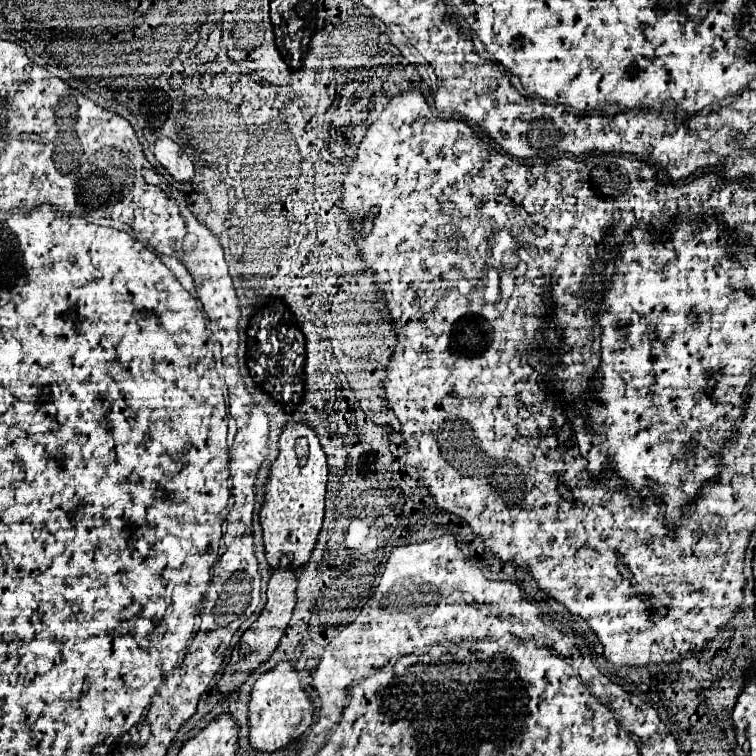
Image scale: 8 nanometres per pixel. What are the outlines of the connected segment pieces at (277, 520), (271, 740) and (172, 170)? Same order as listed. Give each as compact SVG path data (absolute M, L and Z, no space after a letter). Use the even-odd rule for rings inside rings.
M292 422L280 436L280 454L272 466L266 486L266 502L260 510L266 560L270 568L278 568L282 556L288 556L292 570L308 564L318 534L322 530L326 476L326 456L314 430L310 430L306 424ZM300 440L304 440L304 454L296 452Z
M278 662L278 666L262 674L252 690L252 700L248 704L248 740L256 752L276 752L292 742L296 742L312 724L314 706L308 700L304 688L300 686L300 676L290 662Z
M160 138L154 144L154 156L176 182L192 182L194 166L176 142L170 138Z

